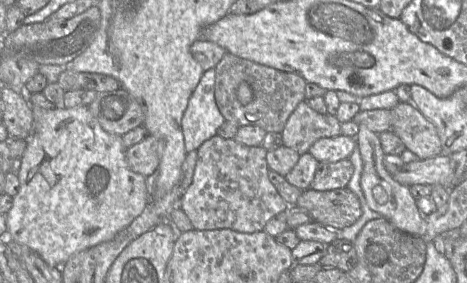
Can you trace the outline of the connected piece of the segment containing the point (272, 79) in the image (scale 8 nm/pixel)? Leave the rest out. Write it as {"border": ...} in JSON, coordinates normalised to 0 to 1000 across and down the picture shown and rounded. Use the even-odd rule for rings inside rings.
{"border":[[[490,184],[480,191],[458,244],[463,367],[480,420],[507,449],[552,445],[570,466],[602,473],[625,396],[642,360],[653,357],[657,290],[638,261],[559,230]],[[518,290],[531,293],[542,318],[542,350],[527,371],[516,367],[507,346],[507,311]]]}

